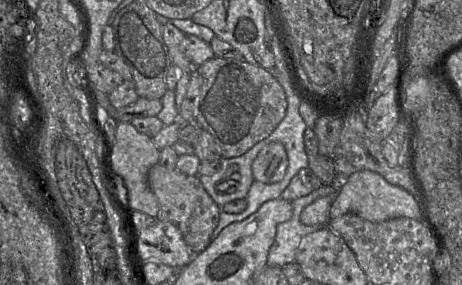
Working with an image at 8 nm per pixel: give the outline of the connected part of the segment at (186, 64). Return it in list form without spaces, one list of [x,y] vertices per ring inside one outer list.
[[[169,19],[162,20],[164,43],[169,51],[172,64],[177,66],[180,70],[180,78],[174,89],[175,104],[179,111],[188,89],[190,76],[193,70],[198,66],[194,66],[185,56],[185,36],[192,34],[185,34],[175,27]]]

